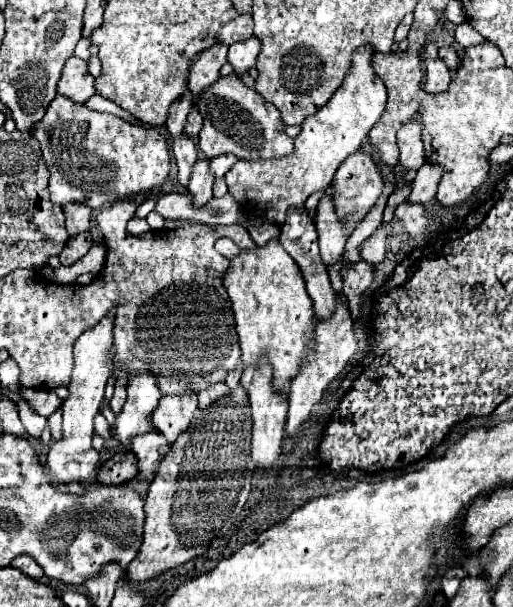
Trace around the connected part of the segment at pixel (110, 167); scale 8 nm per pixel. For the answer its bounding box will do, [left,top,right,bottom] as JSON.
[32,96,170,210]

